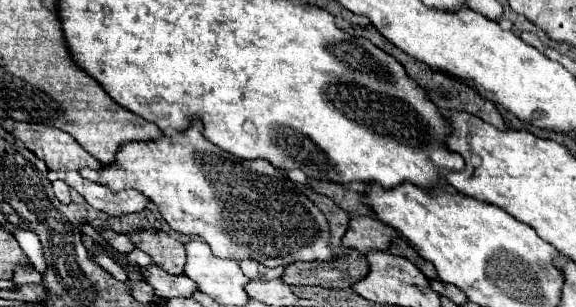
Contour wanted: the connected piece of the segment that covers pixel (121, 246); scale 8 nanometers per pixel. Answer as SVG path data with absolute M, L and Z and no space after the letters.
M99 229L99 235L117 251L117 253L129 253L129 251L133 251L135 247L133 247L133 243L129 243L129 239L127 239L127 235L121 235L121 233L115 233L115 231L111 231L111 229Z

